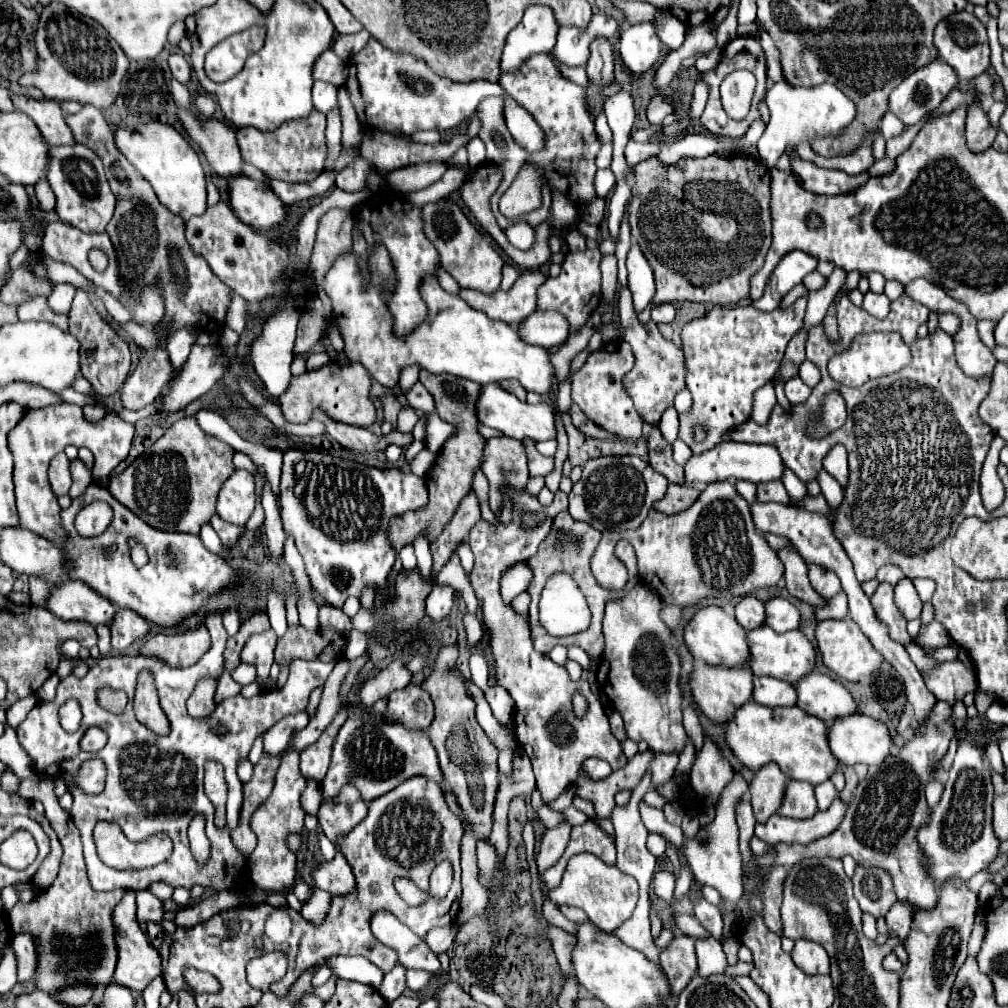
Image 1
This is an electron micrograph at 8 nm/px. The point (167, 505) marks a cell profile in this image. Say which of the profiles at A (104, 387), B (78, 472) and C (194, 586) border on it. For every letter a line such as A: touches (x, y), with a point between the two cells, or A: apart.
A: apart
B: apart
C: touches (143, 520)

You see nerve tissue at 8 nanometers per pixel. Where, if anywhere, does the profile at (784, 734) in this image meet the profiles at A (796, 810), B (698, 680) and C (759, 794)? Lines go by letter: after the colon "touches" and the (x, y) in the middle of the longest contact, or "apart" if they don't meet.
A: touches (804, 780)
B: touches (735, 709)
C: touches (777, 766)

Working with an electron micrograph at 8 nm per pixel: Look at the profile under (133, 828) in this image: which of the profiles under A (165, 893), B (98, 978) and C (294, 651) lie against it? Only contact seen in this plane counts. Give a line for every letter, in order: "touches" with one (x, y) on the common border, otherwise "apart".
A: touches (162, 880)
B: touches (85, 863)
C: touches (311, 659)

